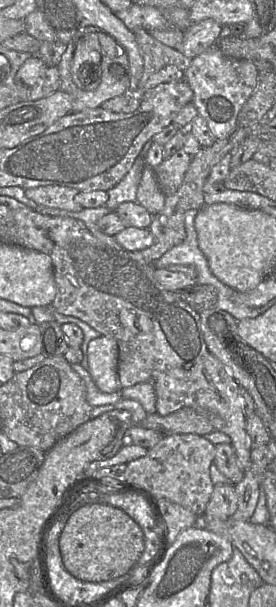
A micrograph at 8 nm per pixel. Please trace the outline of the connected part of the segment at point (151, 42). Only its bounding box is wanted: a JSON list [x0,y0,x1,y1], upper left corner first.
[133,28,192,97]

